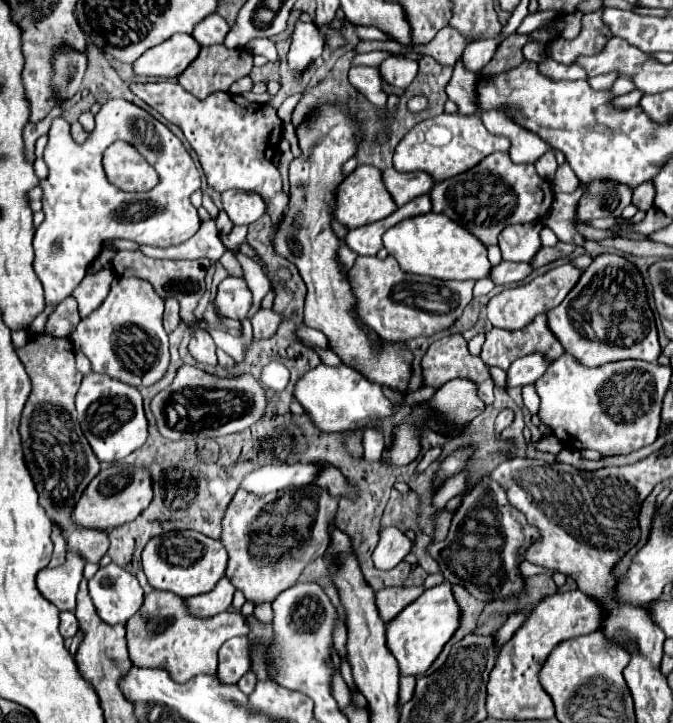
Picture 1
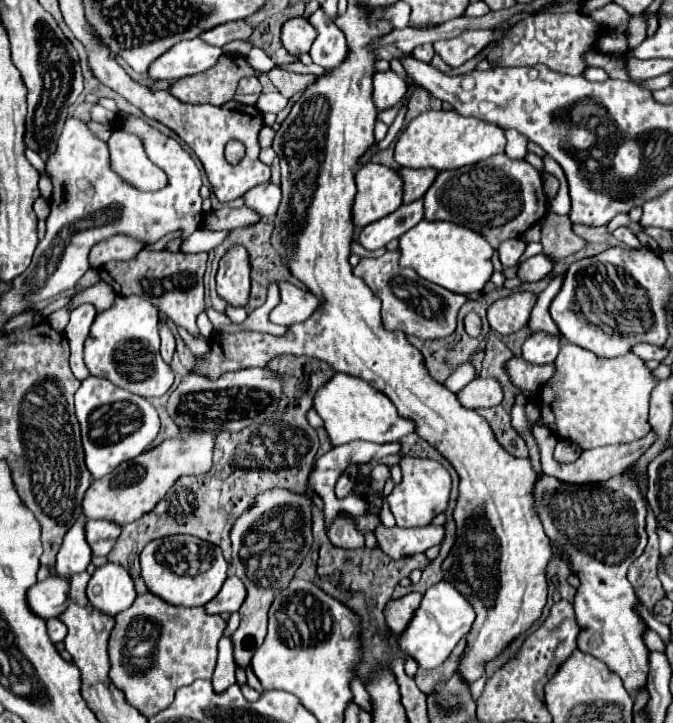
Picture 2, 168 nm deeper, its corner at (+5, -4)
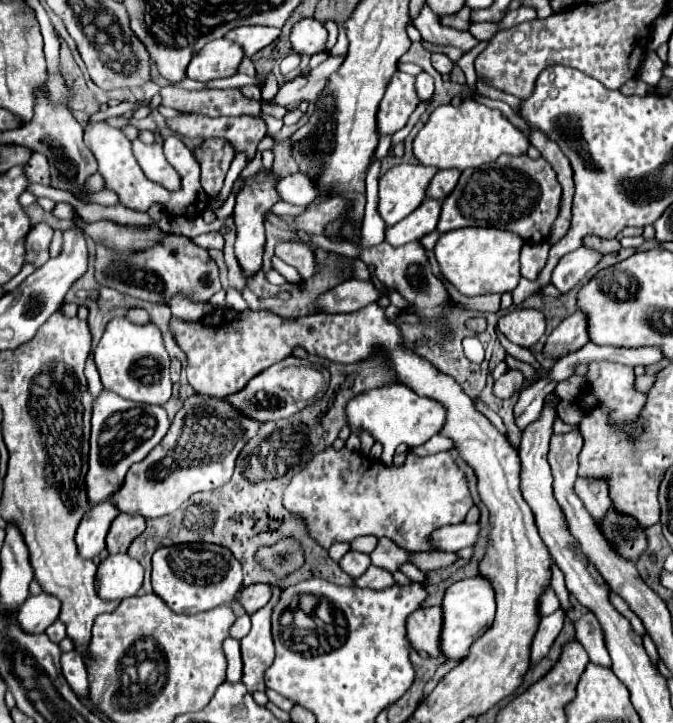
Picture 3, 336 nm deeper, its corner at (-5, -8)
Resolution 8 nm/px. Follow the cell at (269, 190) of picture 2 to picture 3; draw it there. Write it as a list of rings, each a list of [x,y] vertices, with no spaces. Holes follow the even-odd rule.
[[[296,171],[296,173],[280,179],[278,193],[280,193],[280,199],[284,199],[292,205],[308,205],[310,201],[314,201],[318,197],[318,187],[314,187],[314,183],[310,183],[310,179],[306,179],[306,175]]]

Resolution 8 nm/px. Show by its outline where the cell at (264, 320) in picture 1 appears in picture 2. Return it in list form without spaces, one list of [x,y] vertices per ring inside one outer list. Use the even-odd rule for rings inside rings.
[[[288,281],[280,283],[280,303],[270,311],[270,321],[278,325],[294,325],[306,321],[312,311],[318,307],[318,299],[306,291],[300,289]]]

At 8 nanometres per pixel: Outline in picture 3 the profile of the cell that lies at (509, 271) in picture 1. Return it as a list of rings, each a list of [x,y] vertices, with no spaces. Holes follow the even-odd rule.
[[[584,245],[578,251],[564,255],[552,273],[552,285],[562,293],[568,293],[586,277],[590,269],[594,269],[600,263],[602,257],[604,255],[600,251],[594,251],[592,247]]]

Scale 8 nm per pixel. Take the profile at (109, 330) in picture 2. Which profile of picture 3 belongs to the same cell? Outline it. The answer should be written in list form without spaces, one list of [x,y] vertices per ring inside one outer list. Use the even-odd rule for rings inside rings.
[[[112,319],[94,351],[94,363],[104,389],[118,393],[124,399],[164,405],[172,395],[172,381],[168,375],[170,357],[164,349],[160,329],[154,323],[134,325],[128,319]]]

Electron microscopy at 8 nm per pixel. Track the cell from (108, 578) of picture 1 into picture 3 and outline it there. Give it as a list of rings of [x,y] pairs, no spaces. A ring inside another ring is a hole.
[[[128,553],[108,555],[100,561],[96,583],[98,583],[98,595],[102,599],[126,599],[130,595],[136,595],[142,587],[144,579],[144,567],[132,559]]]

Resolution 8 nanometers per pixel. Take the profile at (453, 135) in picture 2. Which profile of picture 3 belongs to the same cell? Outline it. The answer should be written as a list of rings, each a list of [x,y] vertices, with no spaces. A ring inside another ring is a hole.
[[[464,99],[460,105],[440,105],[432,111],[428,123],[414,139],[414,155],[422,165],[440,169],[480,167],[500,155],[524,155],[530,147],[526,135],[514,127],[498,109],[490,109],[474,99]]]

